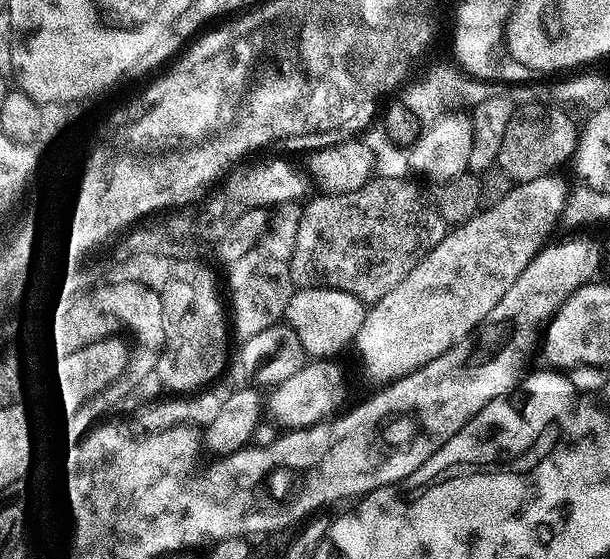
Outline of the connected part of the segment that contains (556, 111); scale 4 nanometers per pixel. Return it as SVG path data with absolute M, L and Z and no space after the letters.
M520 105L514 119L506 126L506 136L498 151L496 165L514 183L533 181L555 174L559 165L573 160L578 140L578 125L564 114L565 110L552 105Z

